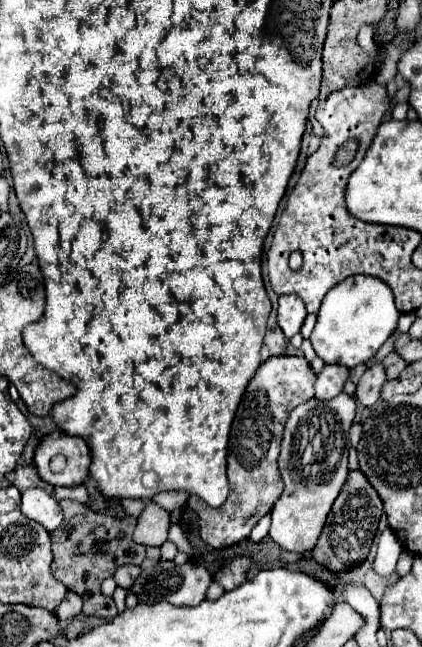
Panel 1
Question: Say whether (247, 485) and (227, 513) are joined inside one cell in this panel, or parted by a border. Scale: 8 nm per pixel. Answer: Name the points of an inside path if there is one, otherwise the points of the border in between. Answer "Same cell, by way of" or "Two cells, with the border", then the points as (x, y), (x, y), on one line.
Same cell, by way of (240, 498)

